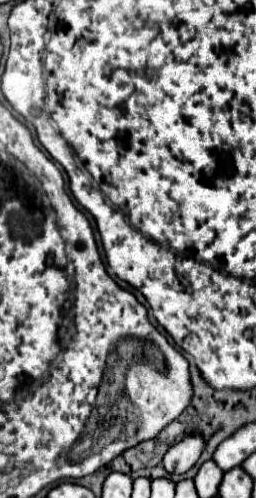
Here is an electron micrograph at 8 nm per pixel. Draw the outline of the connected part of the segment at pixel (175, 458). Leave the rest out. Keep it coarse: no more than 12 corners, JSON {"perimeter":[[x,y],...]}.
{"perimeter":[[190,433],[168,449],[168,473],[186,473],[198,461],[202,433]]}

